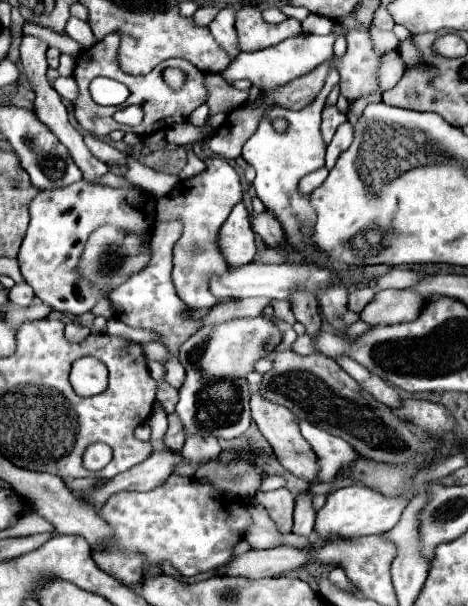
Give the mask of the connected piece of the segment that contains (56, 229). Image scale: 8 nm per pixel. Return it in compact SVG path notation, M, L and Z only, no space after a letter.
M80 180L64 188L44 190L30 204L30 226L18 254L22 276L44 304L58 312L80 316L106 296L106 290L90 286L88 280L80 284L82 276L78 264L88 236L102 224L114 224L122 232L138 234L148 240L154 226L154 212L156 200L148 192L136 188L112 188Z

